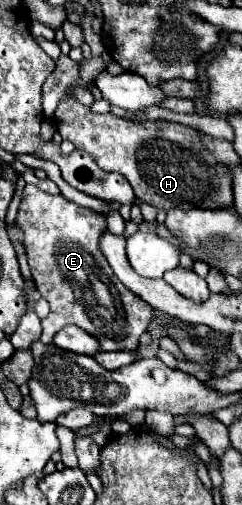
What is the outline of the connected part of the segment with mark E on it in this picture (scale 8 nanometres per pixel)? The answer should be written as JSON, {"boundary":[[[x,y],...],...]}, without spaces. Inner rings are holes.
{"boundary":[[[26,185],[16,225],[24,233],[24,247],[36,289],[50,303],[50,315],[42,319],[40,341],[49,345],[64,325],[76,325],[98,339],[100,351],[136,351],[140,335],[148,331],[154,319],[154,309],[116,279],[102,255],[100,237],[106,233],[106,215],[84,209],[64,195],[50,195],[36,185]],[[90,275],[112,277],[112,291],[108,285],[98,285],[98,279]]]}

